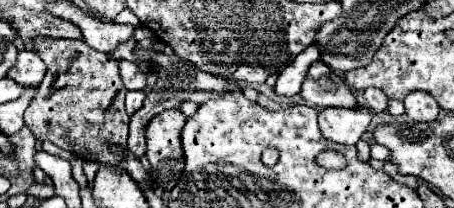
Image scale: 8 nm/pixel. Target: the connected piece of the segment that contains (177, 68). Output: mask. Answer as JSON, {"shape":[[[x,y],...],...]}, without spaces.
{"shape":[[[139,26],[135,28],[135,38],[139,42],[135,54],[139,58],[151,58],[151,62],[155,66],[161,66],[159,70],[159,80],[155,84],[155,90],[147,94],[145,98],[145,106],[141,110],[137,110],[137,114],[131,116],[131,124],[129,124],[129,156],[123,160],[123,168],[131,174],[131,178],[139,184],[143,182],[149,182],[149,174],[143,170],[141,166],[141,156],[145,154],[145,126],[151,122],[153,116],[157,116],[159,112],[163,110],[169,110],[169,108],[179,108],[181,102],[185,100],[191,100],[191,102],[205,102],[209,98],[217,98],[221,94],[225,94],[225,88],[231,88],[231,86],[237,86],[237,82],[231,82],[231,80],[225,80],[221,76],[211,76],[211,74],[205,74],[201,70],[193,70],[193,66],[189,66],[189,62],[185,62],[185,58],[177,58],[177,56],[167,56],[167,54],[159,54],[153,50],[153,40],[145,40],[145,28]]]}

